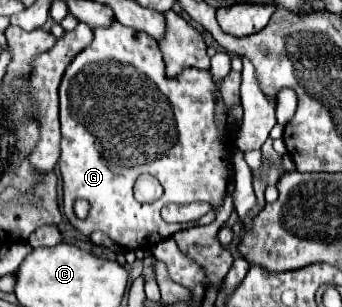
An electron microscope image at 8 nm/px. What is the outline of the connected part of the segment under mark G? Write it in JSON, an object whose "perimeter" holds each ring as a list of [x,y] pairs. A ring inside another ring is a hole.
{"perimeter":[[[113,22],[109,28],[95,28],[93,32],[95,38],[91,46],[77,54],[77,58],[69,64],[59,86],[63,134],[59,170],[63,178],[65,216],[85,236],[101,230],[125,250],[153,250],[161,240],[171,238],[177,230],[211,224],[215,220],[215,208],[225,198],[231,152],[227,144],[219,142],[215,130],[215,84],[211,72],[193,68],[183,70],[177,78],[167,78],[159,44],[145,32],[121,26],[119,22]],[[139,174],[151,174],[161,182],[163,198],[155,204],[139,204],[133,198],[133,184]],[[77,198],[91,202],[91,212],[85,220],[79,220],[73,214],[73,202]],[[197,200],[211,204],[213,210],[187,224],[167,224],[161,218],[161,208],[165,204],[189,204]]]}

